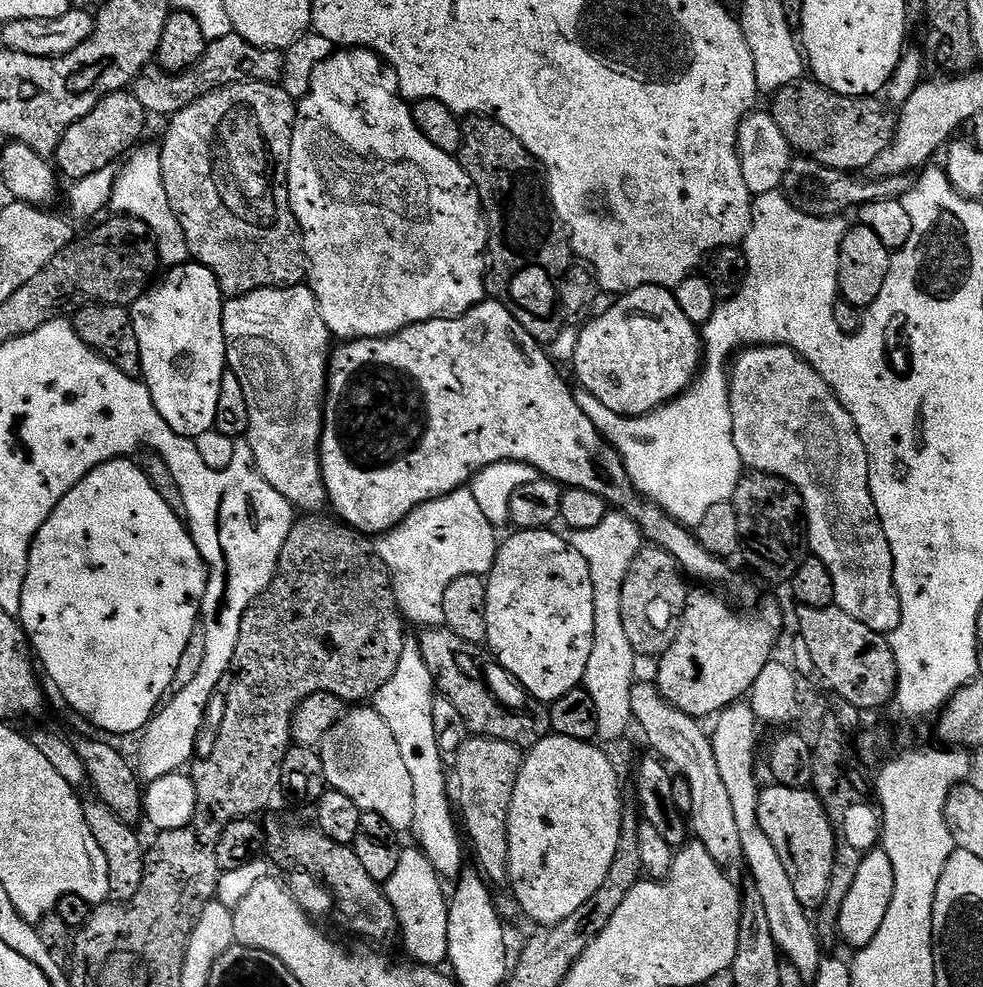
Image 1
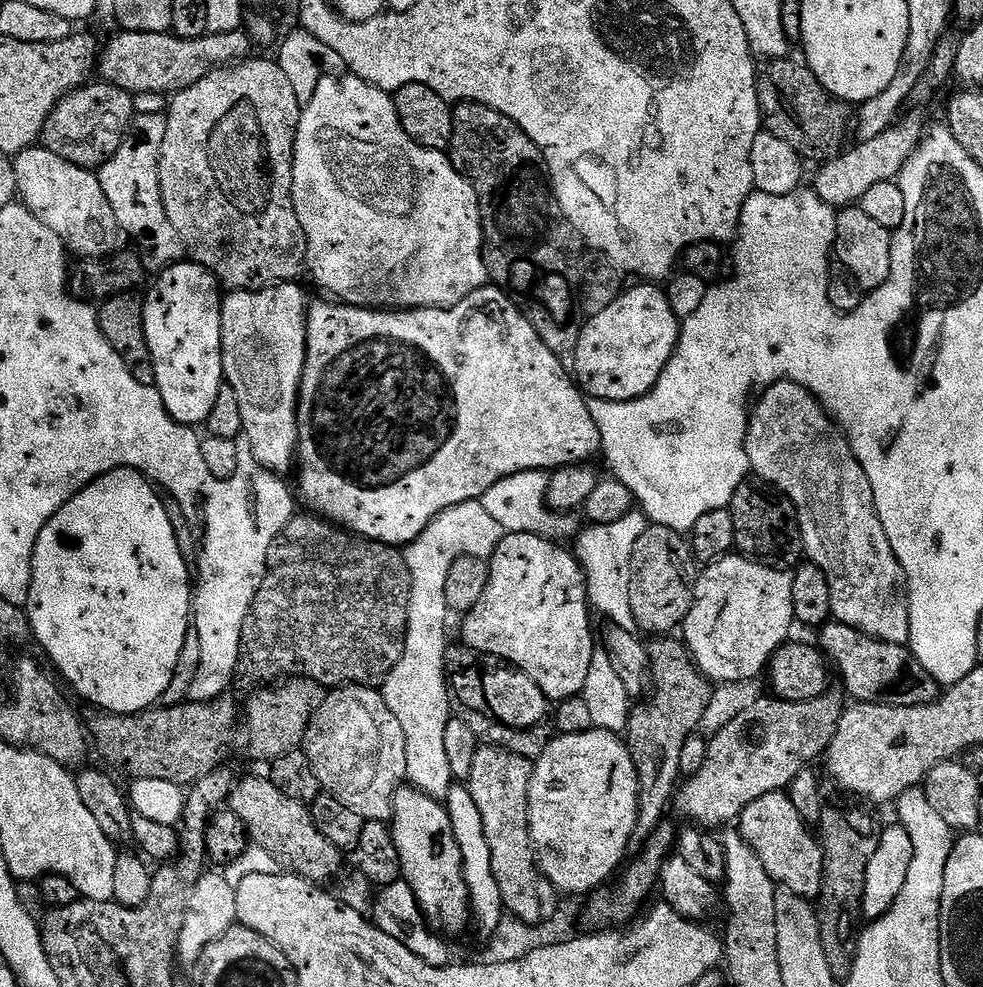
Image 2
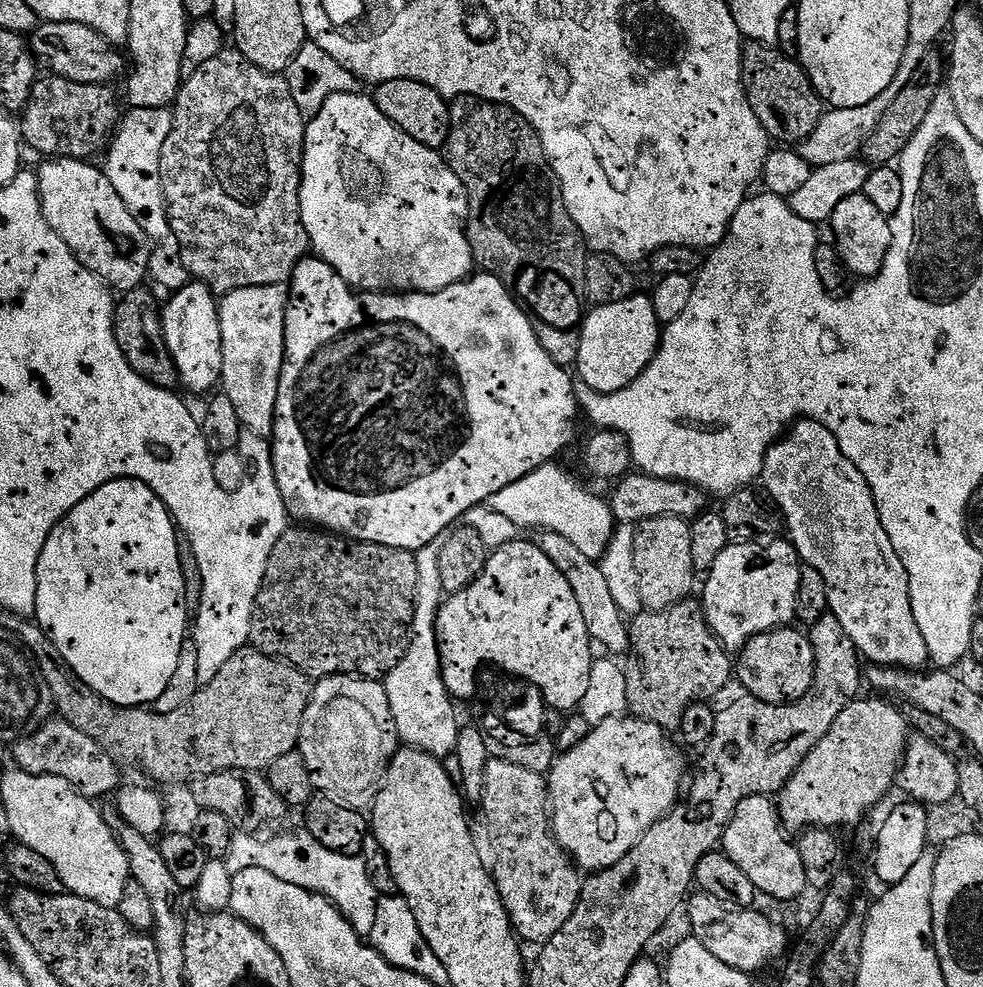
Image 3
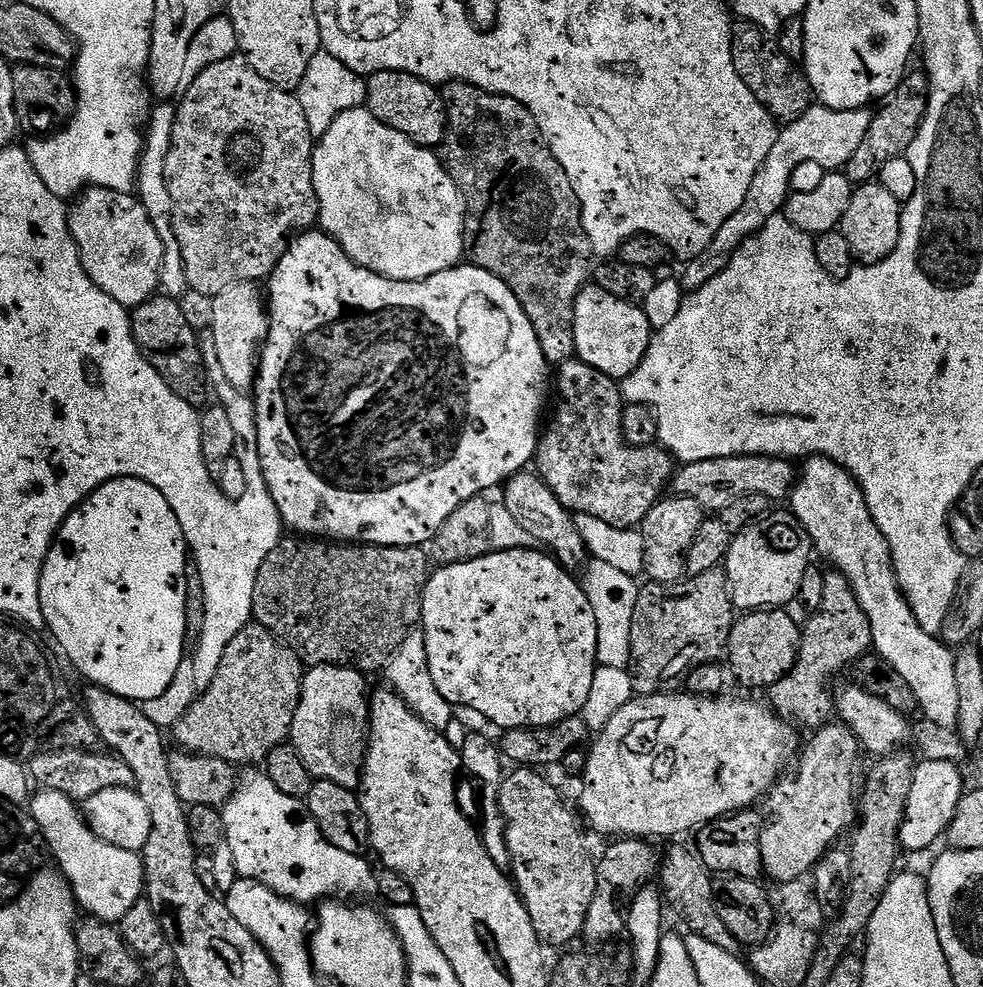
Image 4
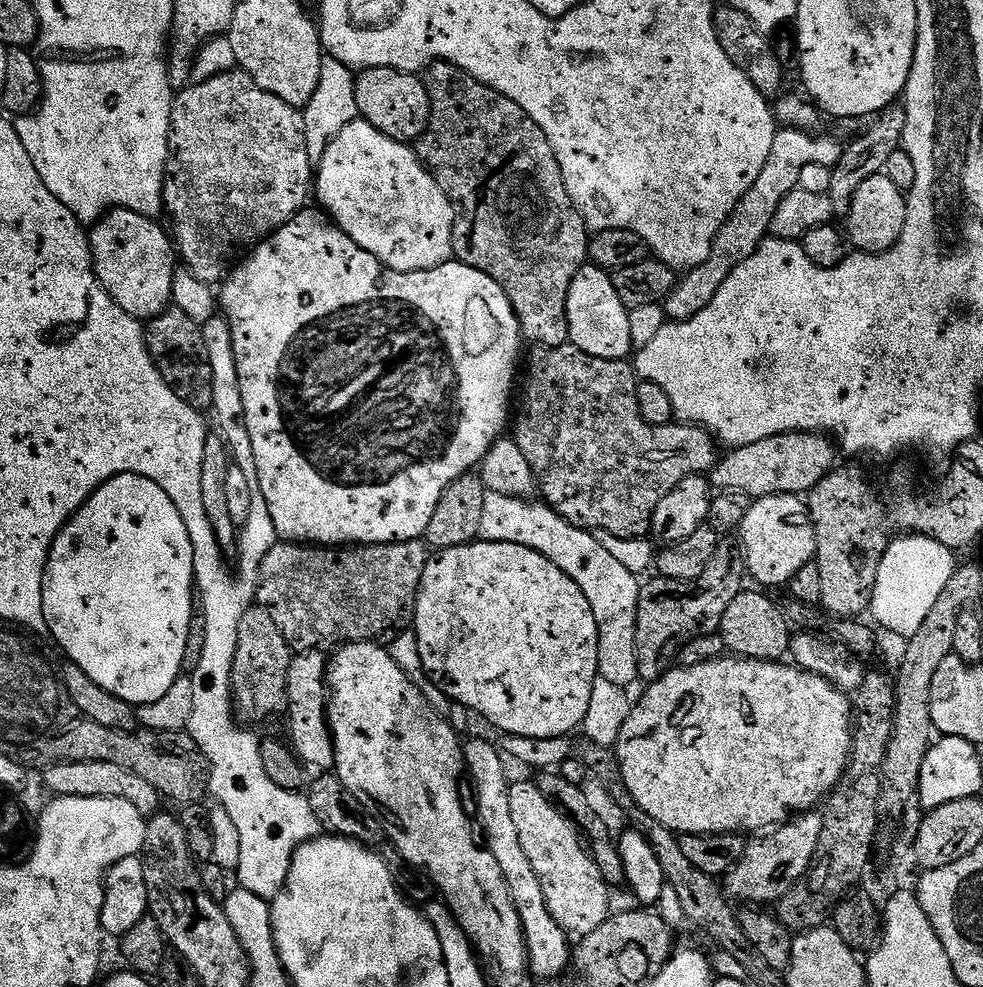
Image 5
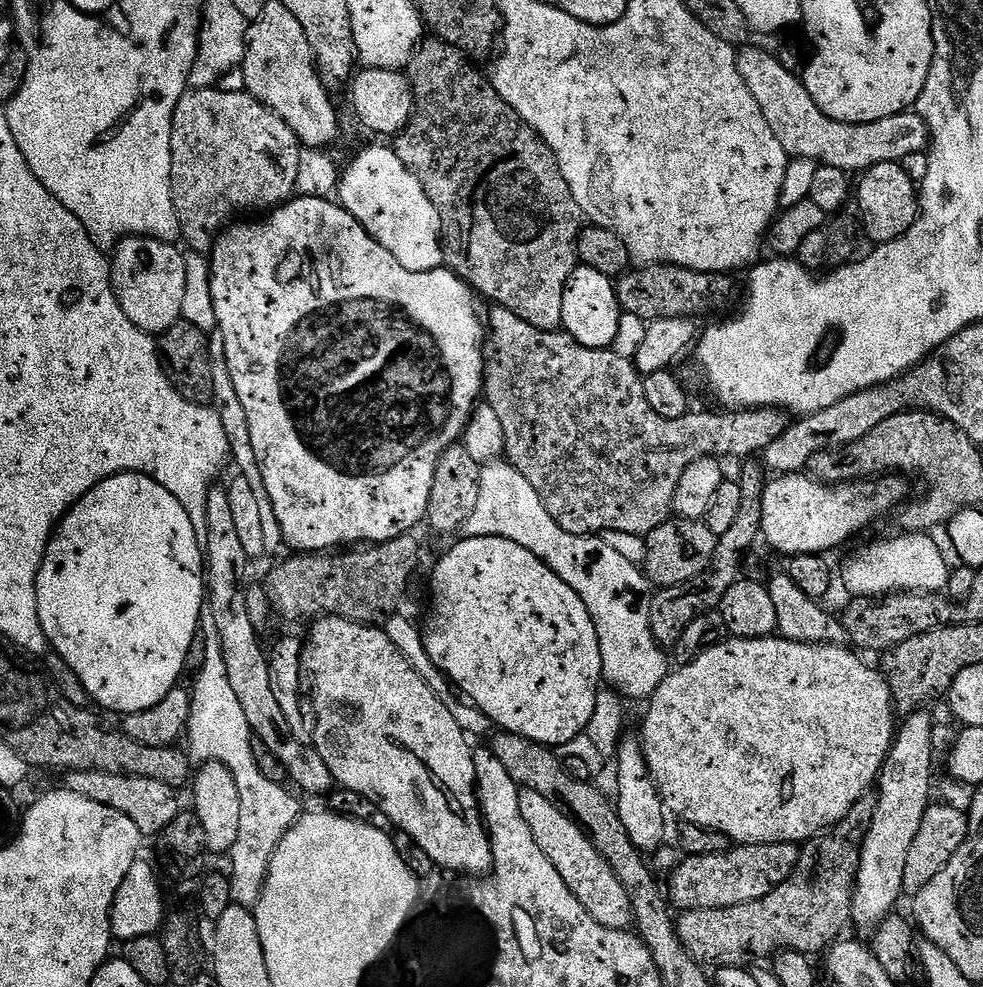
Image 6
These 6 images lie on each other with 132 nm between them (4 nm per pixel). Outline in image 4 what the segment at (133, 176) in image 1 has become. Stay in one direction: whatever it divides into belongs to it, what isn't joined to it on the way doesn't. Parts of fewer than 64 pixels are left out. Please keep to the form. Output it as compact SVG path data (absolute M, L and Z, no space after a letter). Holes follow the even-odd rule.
M160 102L153 107L144 134L144 149L140 155L140 168L136 171L135 191L138 193L140 205L144 207L146 214L150 214L150 222L154 222L154 230L158 230L158 238L162 238L164 257L160 271L159 291L163 295L173 298L184 298L184 295L189 295L190 289L182 262L182 250L178 250L178 238L174 238L172 203L170 202L170 190L166 186L166 154L170 154L175 117L175 103Z

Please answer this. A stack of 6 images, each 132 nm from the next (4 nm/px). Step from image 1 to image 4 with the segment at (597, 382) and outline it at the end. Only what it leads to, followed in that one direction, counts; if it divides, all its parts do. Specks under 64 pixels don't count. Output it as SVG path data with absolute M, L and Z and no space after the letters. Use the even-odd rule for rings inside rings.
M589 282L578 294L574 306L574 342L576 356L582 362L594 366L594 370L602 370L610 379L622 382L642 362L646 350L650 346L654 329L646 318L643 307L631 300L614 298L614 294L606 294L595 284Z

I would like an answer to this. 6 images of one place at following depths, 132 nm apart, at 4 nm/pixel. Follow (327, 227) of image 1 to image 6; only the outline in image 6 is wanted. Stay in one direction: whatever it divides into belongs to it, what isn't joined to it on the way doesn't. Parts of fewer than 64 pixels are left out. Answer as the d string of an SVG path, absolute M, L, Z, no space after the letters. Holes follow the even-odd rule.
M395 147L364 148L343 169L339 203L394 258L411 272L429 272L445 263L442 221L422 182L406 170Z

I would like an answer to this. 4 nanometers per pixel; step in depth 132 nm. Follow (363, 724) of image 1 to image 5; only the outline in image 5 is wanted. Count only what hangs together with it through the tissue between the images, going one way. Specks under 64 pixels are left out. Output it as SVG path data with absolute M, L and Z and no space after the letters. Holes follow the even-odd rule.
M300 650L293 655L288 670L287 739L296 751L296 757L313 770L332 770L336 766L332 730L328 726L328 661L329 657L323 651Z

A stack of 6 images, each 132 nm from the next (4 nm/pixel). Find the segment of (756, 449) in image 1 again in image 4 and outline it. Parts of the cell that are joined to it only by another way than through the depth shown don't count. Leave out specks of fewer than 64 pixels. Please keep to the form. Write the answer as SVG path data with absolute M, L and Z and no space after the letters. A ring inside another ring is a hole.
M810 456L803 461L804 469L799 469L796 482L790 493L790 511L798 518L798 522L806 530L812 540L812 546L817 557L829 560L831 567L841 572L850 582L854 594L858 598L858 606L866 614L872 635L872 648L875 655L881 656L914 690L914 698L919 711L924 711L923 719L936 722L938 726L955 729L958 722L958 685L954 679L954 662L956 652L939 638L930 638L922 626L918 626L918 618L910 610L908 601L904 598L904 591L896 577L892 565L890 546L878 530L874 518L870 514L870 506L866 506L866 498L858 486L858 482L838 462L825 456Z

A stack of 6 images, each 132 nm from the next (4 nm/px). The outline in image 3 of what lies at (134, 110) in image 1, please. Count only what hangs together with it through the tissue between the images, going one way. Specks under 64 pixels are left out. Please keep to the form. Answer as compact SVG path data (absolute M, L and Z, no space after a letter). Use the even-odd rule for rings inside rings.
M44 74L36 80L19 121L22 140L44 158L88 160L105 151L122 119L122 107L103 84L79 84Z

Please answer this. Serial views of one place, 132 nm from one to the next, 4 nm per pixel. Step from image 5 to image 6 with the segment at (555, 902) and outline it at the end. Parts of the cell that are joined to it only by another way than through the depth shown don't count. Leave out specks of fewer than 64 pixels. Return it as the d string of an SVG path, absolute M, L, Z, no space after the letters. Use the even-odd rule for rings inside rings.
M523 790L520 793L522 818L526 818L526 826L530 826L530 834L534 834L534 842L542 846L542 854L550 858L554 870L562 874L562 882L570 888L574 898L586 908L590 918L610 930L625 930L633 923L632 907L626 890L622 890L622 882L614 874L614 870L598 854L592 840L580 829L575 820L558 810L542 794L534 794L534 790Z

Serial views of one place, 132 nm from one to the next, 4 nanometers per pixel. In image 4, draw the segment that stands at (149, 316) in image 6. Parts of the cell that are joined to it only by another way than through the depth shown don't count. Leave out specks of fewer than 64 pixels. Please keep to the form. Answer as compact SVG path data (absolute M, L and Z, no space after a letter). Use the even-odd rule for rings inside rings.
M91 187L79 193L76 202L68 213L68 225L78 246L80 265L94 286L129 310L157 295L164 247L139 199L132 192Z

